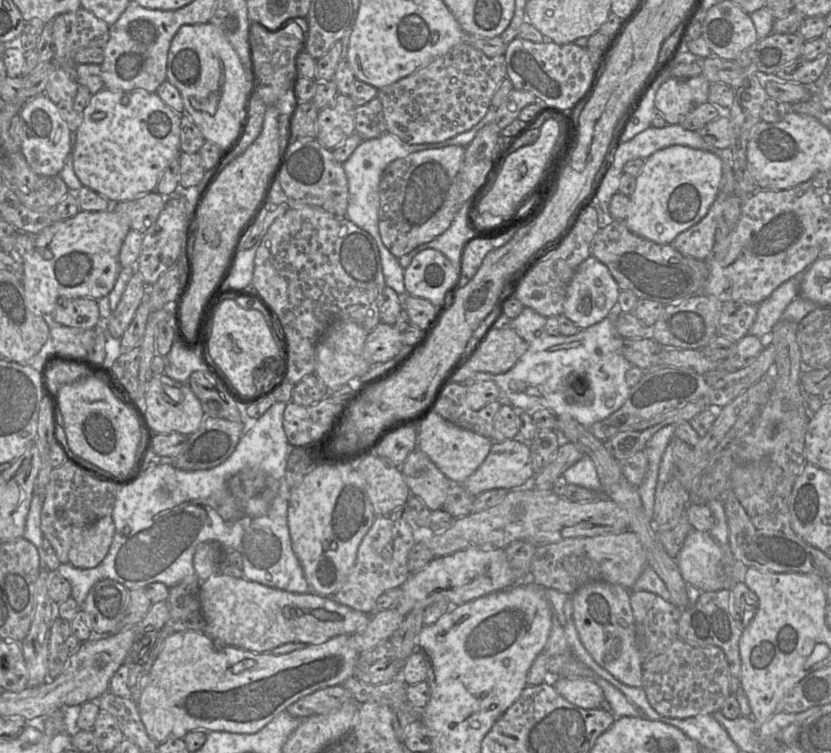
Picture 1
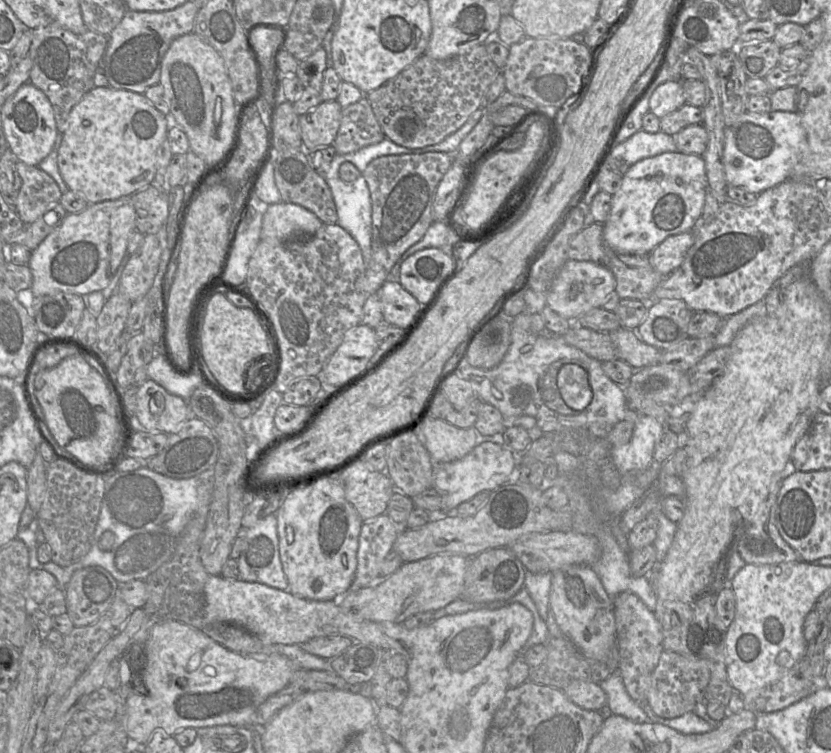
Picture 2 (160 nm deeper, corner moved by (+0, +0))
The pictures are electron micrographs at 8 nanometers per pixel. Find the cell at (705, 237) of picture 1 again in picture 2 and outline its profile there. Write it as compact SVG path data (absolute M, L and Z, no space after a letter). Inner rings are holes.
M692 231L668 236L648 254L651 266L667 276L681 265L693 242Z

